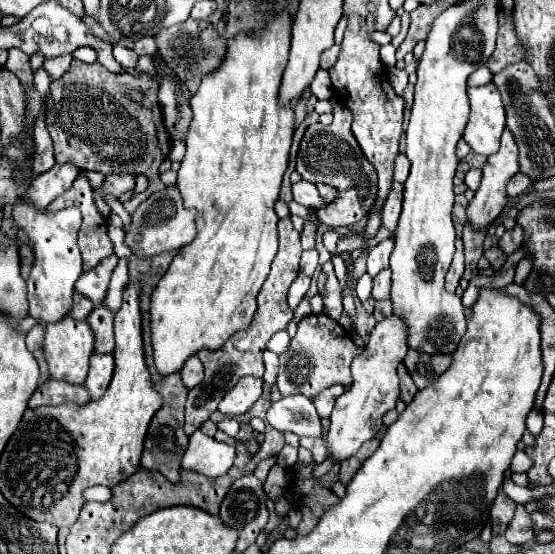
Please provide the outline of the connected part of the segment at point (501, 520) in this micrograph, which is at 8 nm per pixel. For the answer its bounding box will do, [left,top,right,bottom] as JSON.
[490,488,516,536]

